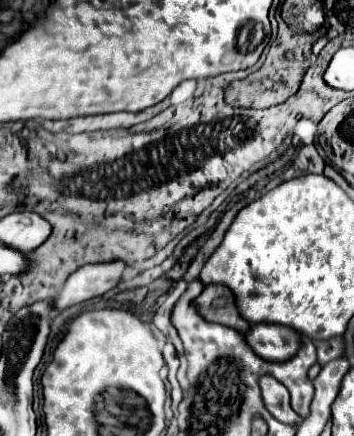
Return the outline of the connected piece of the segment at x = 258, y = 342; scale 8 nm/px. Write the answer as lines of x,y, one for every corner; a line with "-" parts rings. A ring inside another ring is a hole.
250,324
246,344
264,360
286,360
298,350
298,332
282,324

